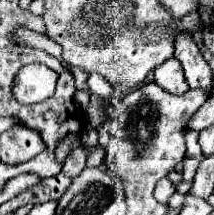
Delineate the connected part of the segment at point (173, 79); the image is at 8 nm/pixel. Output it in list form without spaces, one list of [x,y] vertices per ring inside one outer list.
[[[169,58],[161,66],[157,66],[153,70],[153,76],[155,76],[155,82],[171,94],[183,94],[189,90],[185,76],[183,76],[183,68],[179,66],[179,62],[175,58]]]

